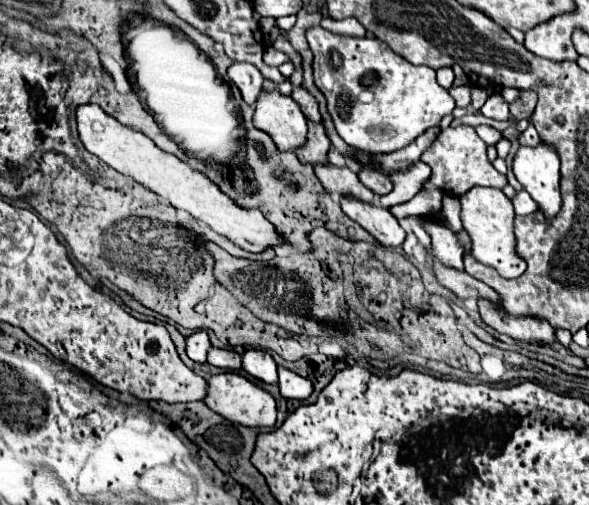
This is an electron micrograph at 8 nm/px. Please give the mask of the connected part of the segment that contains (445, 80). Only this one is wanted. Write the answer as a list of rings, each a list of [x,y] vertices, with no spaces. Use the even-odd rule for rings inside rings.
[[[439,68],[437,70],[437,82],[439,82],[439,86],[441,88],[445,88],[445,90],[449,90],[451,86],[453,86],[453,70],[451,68]]]

